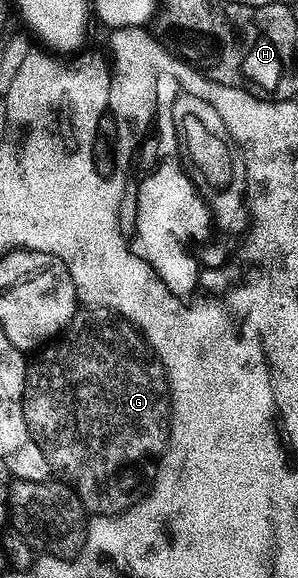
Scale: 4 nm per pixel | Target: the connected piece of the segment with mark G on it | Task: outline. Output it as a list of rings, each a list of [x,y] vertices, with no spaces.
[[[88,307],[77,310],[76,316],[68,324],[66,330],[55,341],[49,342],[28,365],[28,376],[24,382],[24,416],[28,427],[36,439],[36,444],[42,449],[44,459],[49,468],[56,471],[61,480],[67,483],[76,496],[84,502],[85,512],[96,517],[111,517],[127,511],[136,502],[141,494],[140,486],[144,478],[149,478],[154,464],[163,456],[170,447],[170,392],[168,389],[168,375],[160,360],[156,358],[155,351],[148,346],[143,335],[116,311],[108,307]]]

